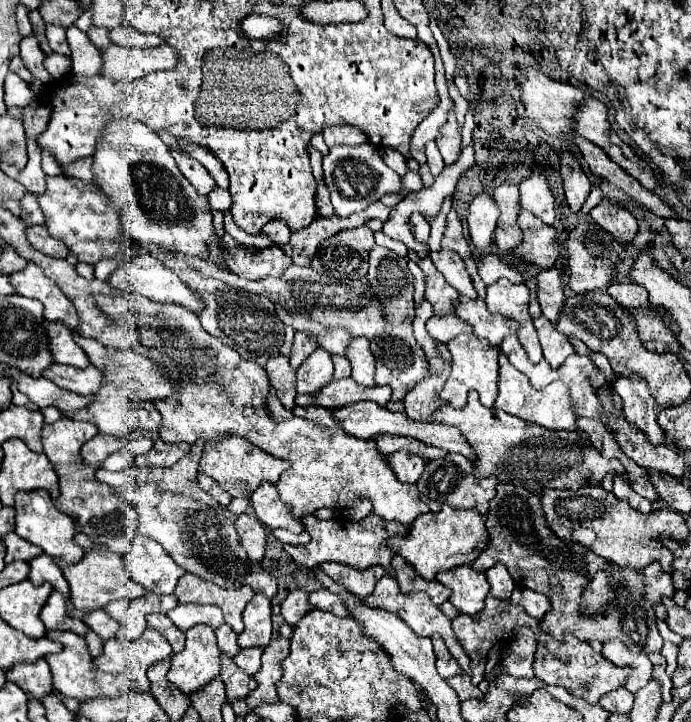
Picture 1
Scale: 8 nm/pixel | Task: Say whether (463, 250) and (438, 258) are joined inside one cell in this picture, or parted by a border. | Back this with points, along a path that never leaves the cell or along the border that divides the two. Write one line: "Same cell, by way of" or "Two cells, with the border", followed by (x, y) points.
Two cells, with the border (442, 249), (454, 250), (463, 258), (477, 289), (478, 297)

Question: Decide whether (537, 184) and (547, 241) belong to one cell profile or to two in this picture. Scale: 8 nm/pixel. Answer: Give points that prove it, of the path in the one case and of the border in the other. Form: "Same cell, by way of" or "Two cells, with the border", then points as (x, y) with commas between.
Two cells, with the border (522, 209), (528, 210), (530, 213), (535, 214), (535, 216), (537, 216), (537, 218), (540, 218), (543, 222), (545, 222), (545, 224), (552, 225)

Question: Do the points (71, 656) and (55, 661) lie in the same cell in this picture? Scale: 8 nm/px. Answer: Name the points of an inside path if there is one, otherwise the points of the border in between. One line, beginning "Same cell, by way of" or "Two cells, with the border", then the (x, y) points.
Same cell, by way of (63, 656)

